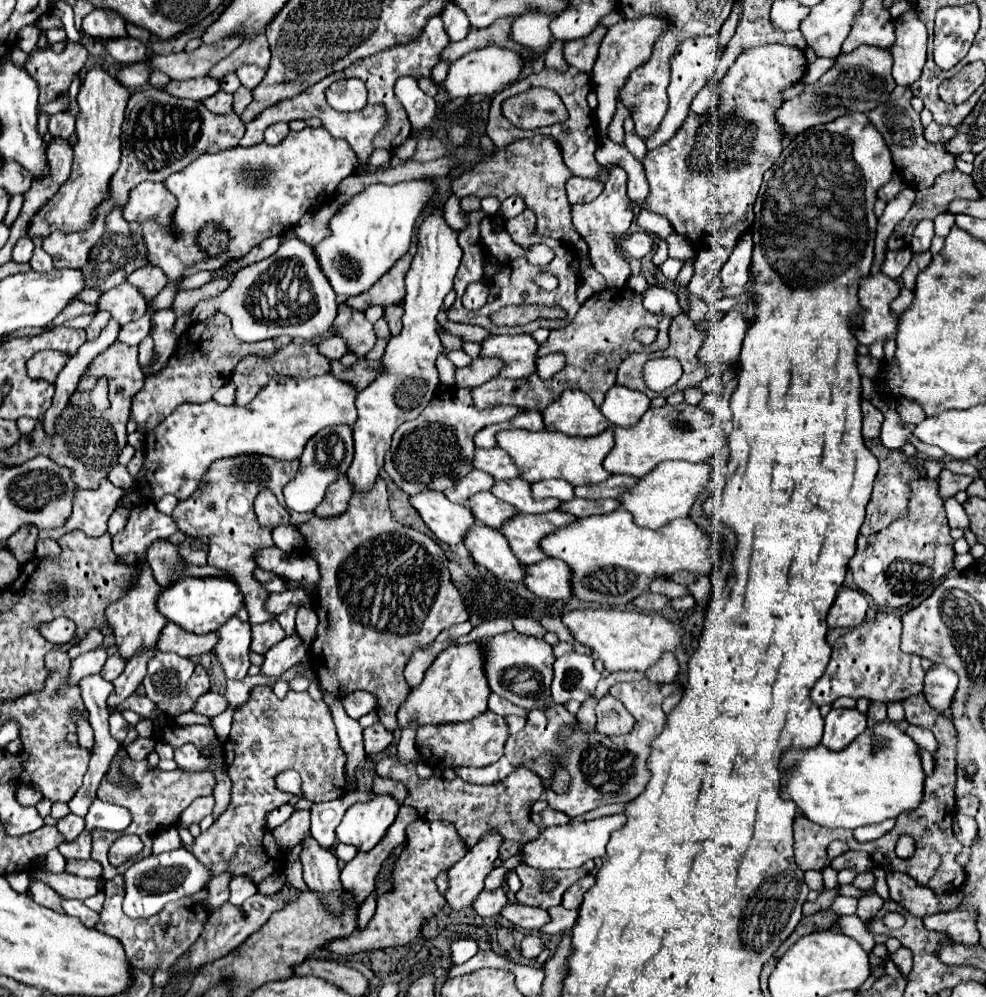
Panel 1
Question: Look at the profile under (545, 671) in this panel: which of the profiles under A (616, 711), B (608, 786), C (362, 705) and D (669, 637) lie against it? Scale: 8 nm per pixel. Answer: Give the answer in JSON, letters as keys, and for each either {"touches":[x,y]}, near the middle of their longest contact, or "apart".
{"A":"apart","B":{"touches":[541,707]},"C":"apart","D":"apart"}

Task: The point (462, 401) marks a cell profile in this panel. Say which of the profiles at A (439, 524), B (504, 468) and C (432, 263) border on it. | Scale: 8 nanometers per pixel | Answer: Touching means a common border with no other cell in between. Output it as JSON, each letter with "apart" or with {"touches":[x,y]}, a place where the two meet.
{"A":{"touches":[427,490]},"B":{"touches":[472,458]},"C":{"touches":[407,421]}}

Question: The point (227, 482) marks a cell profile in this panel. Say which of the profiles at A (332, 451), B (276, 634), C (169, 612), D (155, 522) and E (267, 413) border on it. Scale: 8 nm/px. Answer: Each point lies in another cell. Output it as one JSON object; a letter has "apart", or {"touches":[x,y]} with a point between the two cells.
{"A":{"touches":[291,479]},"B":{"touches":[263,622]},"C":{"touches":[240,591]},"D":{"touches":[174,522]},"E":{"touches":[233,457]}}

